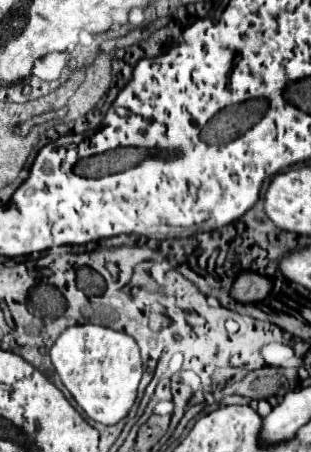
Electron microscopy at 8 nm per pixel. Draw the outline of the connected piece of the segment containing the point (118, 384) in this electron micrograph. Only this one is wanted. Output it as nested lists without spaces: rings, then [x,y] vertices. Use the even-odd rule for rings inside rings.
[[[102,325],[68,327],[52,345],[50,359],[64,387],[72,393],[78,407],[96,423],[116,425],[124,419],[136,401],[142,379],[142,359],[132,337]]]

